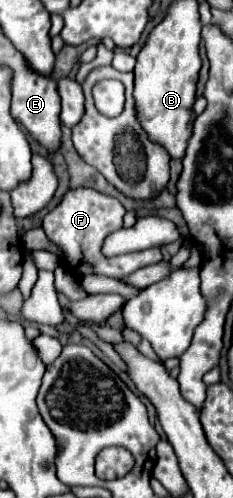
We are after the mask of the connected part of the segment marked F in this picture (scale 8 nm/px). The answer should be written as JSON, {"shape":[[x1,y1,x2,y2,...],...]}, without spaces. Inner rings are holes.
{"shape":[[78,186,78,188,66,190,60,204,44,216,42,228,44,228,46,236,56,246,60,246,62,258,64,258,62,264,76,280,84,278,88,274,110,276,110,278,126,278,140,268,159,263,163,260,163,256,159,247,140,250,140,252,130,252,130,254,122,254,122,256,110,256,110,258,106,258,102,254,104,238,110,232,123,227,125,213,126,209,114,196,100,192,100,190,94,190,94,188]]}

